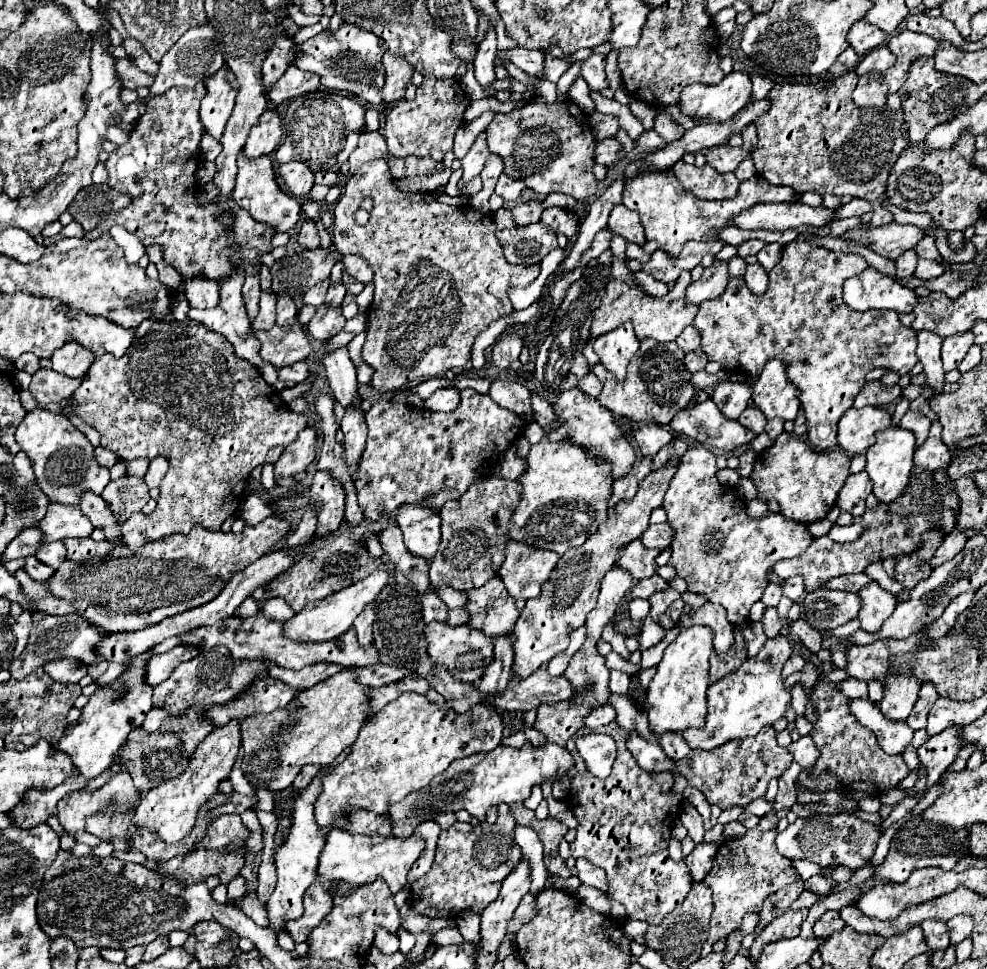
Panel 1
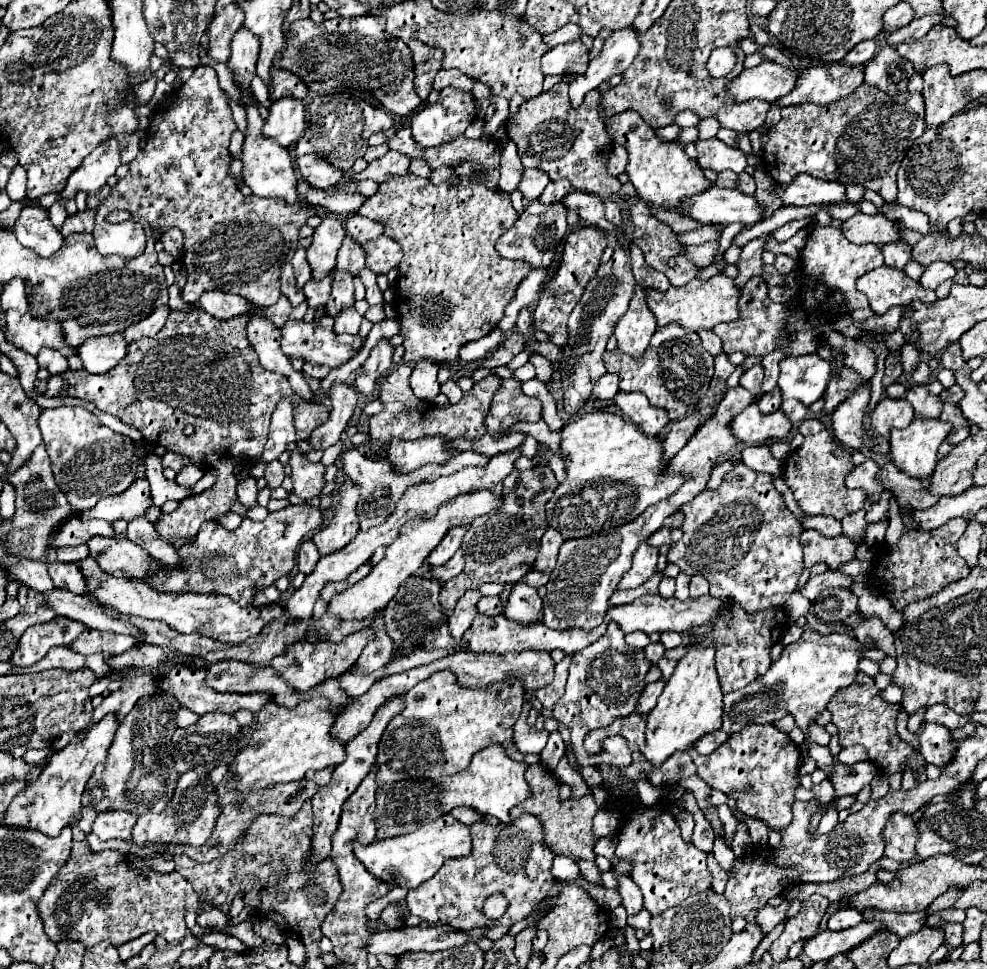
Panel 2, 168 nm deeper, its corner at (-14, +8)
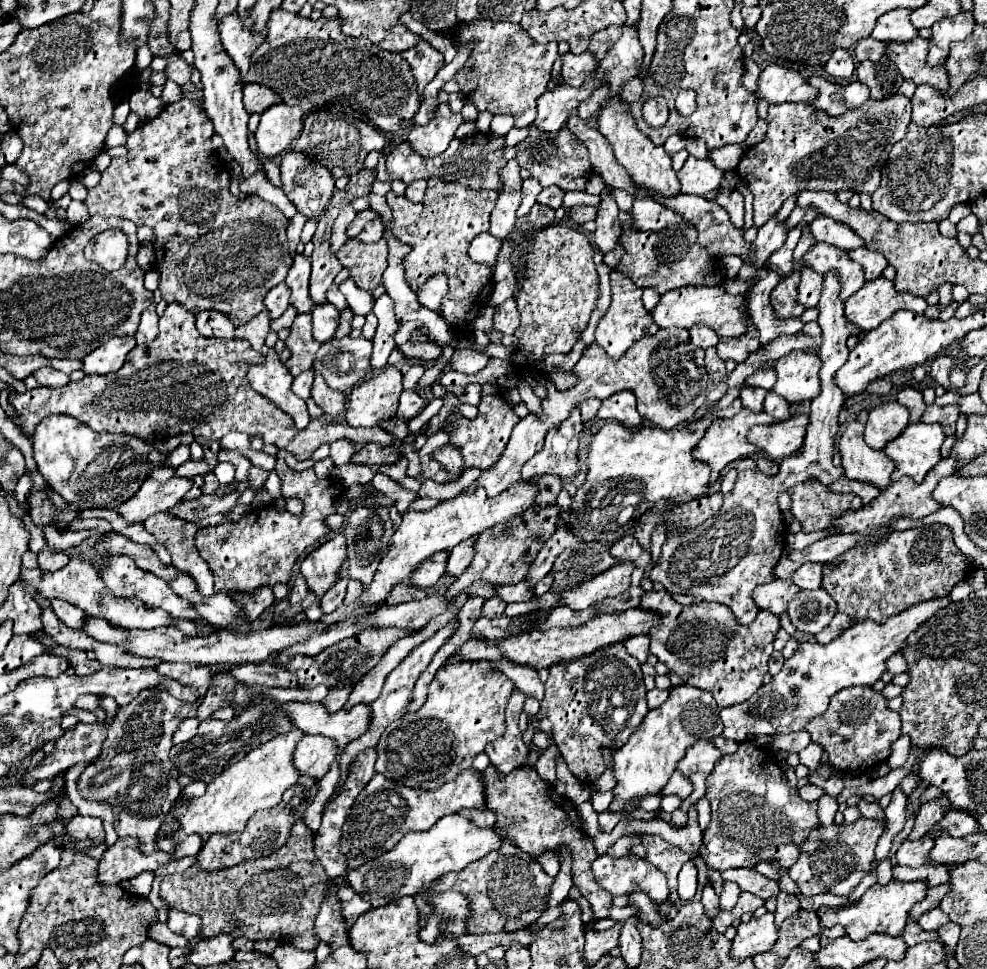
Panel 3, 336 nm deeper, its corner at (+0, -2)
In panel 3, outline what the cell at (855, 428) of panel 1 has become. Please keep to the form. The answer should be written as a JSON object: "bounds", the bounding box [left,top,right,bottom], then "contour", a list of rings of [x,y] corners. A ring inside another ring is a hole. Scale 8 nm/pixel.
{"bounds":[864,400,910,450],"contour":[[[896,400],[880,402],[868,414],[864,432],[866,444],[874,450],[882,450],[890,440],[898,438],[904,432],[904,428],[908,426],[908,418],[910,414]]]}

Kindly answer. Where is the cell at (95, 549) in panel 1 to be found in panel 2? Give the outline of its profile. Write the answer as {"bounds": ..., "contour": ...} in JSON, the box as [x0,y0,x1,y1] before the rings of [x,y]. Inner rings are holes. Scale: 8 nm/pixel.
{"bounds":[88,536,152,578],"contour":[[[92,536],[88,540],[88,548],[90,548],[90,558],[96,560],[98,566],[108,574],[114,574],[118,578],[122,576],[144,578],[150,574],[150,562],[152,562],[150,554],[140,546],[136,546],[134,542],[130,542],[126,536]]]}

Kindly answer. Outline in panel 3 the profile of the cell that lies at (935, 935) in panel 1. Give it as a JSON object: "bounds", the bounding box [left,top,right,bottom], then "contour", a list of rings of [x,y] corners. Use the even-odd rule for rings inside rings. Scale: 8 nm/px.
{"bounds":[918,908,948,930],"contour":[[[934,908],[934,910],[928,910],[924,912],[920,918],[918,918],[918,924],[924,928],[924,930],[938,930],[942,924],[948,922],[948,916],[940,910],[940,908]]]}

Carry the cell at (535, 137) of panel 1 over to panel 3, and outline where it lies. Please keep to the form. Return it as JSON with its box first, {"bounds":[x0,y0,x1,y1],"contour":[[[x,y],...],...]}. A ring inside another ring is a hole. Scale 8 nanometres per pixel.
{"bounds":[518,126,592,190],"contour":[[[564,126],[560,132],[540,132],[538,128],[530,128],[530,136],[522,140],[518,146],[518,164],[522,168],[522,178],[538,178],[542,186],[560,186],[562,190],[584,190],[586,182],[592,176],[592,164],[588,160],[586,146]]]}

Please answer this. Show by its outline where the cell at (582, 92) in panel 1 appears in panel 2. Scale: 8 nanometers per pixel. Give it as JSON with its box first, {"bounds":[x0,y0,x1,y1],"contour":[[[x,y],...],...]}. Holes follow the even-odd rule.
{"bounds":[542,40,588,76],"contour":[[[580,40],[562,44],[562,46],[554,46],[548,50],[548,54],[544,54],[542,58],[542,72],[544,76],[552,76],[552,74],[580,74],[588,68],[588,50],[582,46]]]}

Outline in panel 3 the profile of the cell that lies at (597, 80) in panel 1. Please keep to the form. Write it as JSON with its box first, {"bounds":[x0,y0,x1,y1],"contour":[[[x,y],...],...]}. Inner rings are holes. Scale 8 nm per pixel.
{"bounds":[588,26,622,60],"contour":[[[610,26],[604,30],[598,30],[592,40],[588,50],[596,56],[596,60],[602,60],[602,56],[606,56],[606,52],[610,50],[610,46],[618,40],[618,36],[622,34],[622,26]]]}

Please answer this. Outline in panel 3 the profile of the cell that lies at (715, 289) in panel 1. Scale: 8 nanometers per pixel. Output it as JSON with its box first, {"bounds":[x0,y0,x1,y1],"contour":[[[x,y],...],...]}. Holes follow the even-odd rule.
{"bounds":[754,218,788,268],"contour":[[[770,218],[760,230],[758,230],[758,238],[754,240],[754,254],[756,254],[756,268],[762,268],[768,260],[768,256],[772,256],[788,238],[788,226],[786,222],[778,222],[778,218]]]}

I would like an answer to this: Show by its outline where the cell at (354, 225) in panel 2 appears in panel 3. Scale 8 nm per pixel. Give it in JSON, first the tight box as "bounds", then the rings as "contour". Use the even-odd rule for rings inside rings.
{"bounds":[358,220,384,242],"contour":[[[372,220],[360,232],[358,240],[362,240],[362,242],[378,242],[378,238],[382,238],[382,234],[384,234],[384,224],[380,220]]]}

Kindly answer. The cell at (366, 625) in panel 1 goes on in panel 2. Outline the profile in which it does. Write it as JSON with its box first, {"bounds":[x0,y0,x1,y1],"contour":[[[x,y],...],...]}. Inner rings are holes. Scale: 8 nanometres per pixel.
{"bounds":[358,614,392,674],"contour":[[[378,614],[368,626],[368,630],[372,630],[372,634],[374,634],[374,640],[366,644],[366,648],[362,650],[362,654],[358,658],[358,668],[364,674],[384,668],[392,656],[392,638],[386,634],[386,626],[384,626],[382,618],[384,616]]]}

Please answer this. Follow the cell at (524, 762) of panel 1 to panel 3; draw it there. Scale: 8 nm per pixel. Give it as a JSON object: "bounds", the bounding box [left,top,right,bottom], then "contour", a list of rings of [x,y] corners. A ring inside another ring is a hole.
{"bounds":[340,770,484,870],"contour":[[[464,770],[456,776],[456,780],[440,786],[438,790],[416,790],[408,788],[404,784],[396,784],[394,780],[388,780],[382,774],[376,774],[362,790],[362,794],[356,796],[354,808],[350,808],[350,816],[346,818],[346,824],[342,826],[342,840],[340,848],[342,854],[348,860],[348,870],[356,870],[358,866],[382,856],[384,852],[392,850],[406,832],[422,832],[430,830],[436,820],[440,820],[446,814],[456,814],[460,810],[484,810],[484,784],[480,780],[480,774],[470,770]]]}

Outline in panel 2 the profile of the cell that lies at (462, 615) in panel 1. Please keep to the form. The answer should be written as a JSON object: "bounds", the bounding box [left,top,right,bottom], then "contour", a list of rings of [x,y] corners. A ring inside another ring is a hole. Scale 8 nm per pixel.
{"bounds":[476,596,502,616],"contour":[[[492,596],[492,598],[480,598],[480,602],[476,604],[480,614],[488,614],[488,616],[498,616],[502,612],[502,604],[500,604],[500,596]]]}

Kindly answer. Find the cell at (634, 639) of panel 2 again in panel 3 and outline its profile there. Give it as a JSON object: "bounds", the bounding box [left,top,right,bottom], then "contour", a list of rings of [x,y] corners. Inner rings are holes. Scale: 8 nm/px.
{"bounds":[624,636,650,664],"contour":[[[632,636],[624,642],[624,646],[630,656],[634,656],[640,664],[644,664],[650,654],[650,636]]]}

